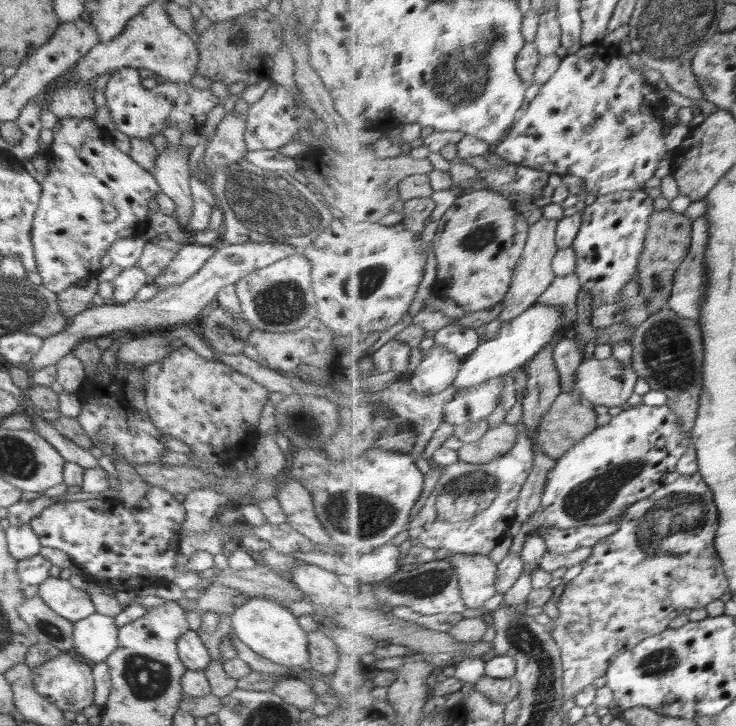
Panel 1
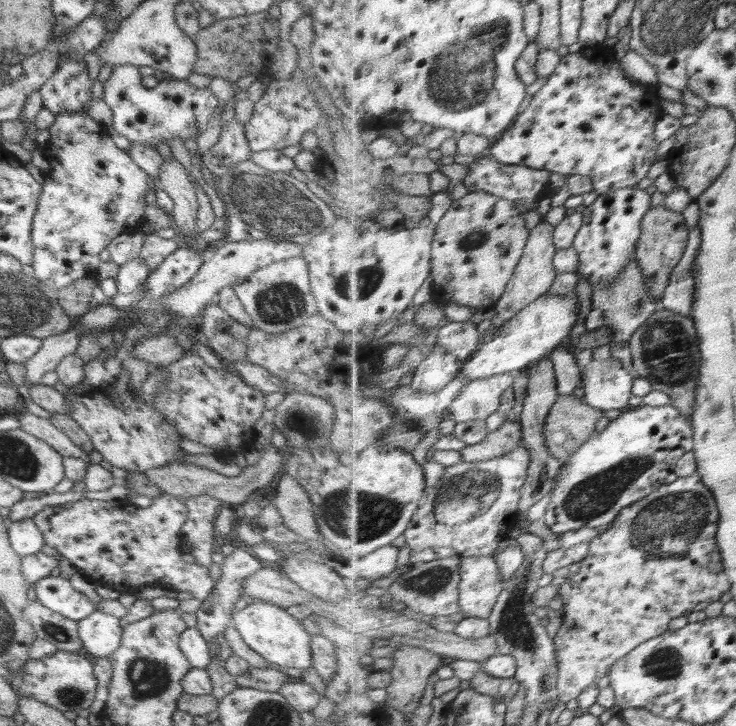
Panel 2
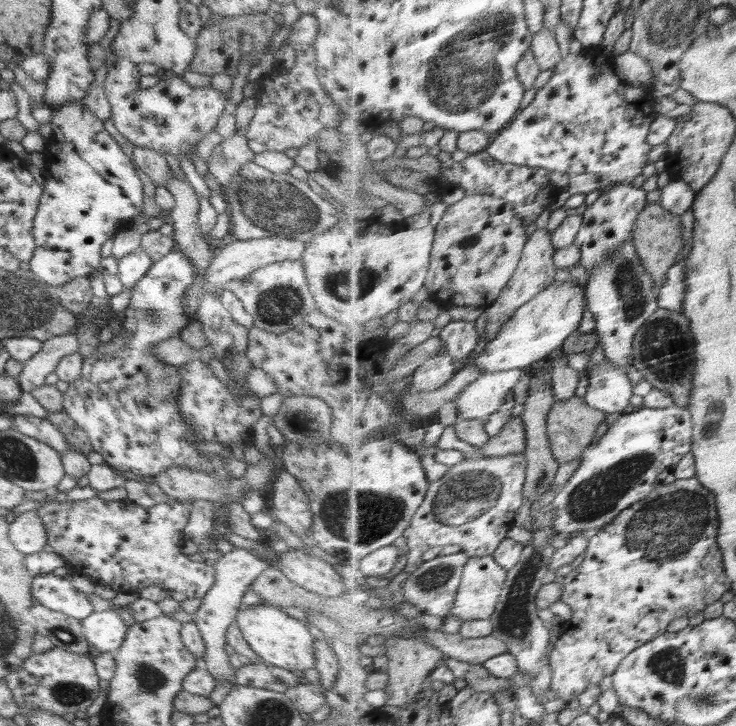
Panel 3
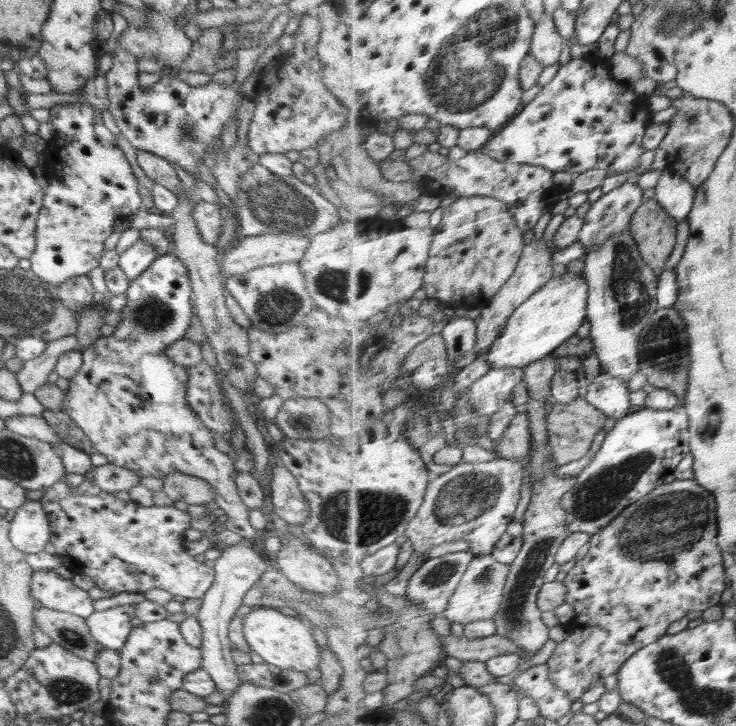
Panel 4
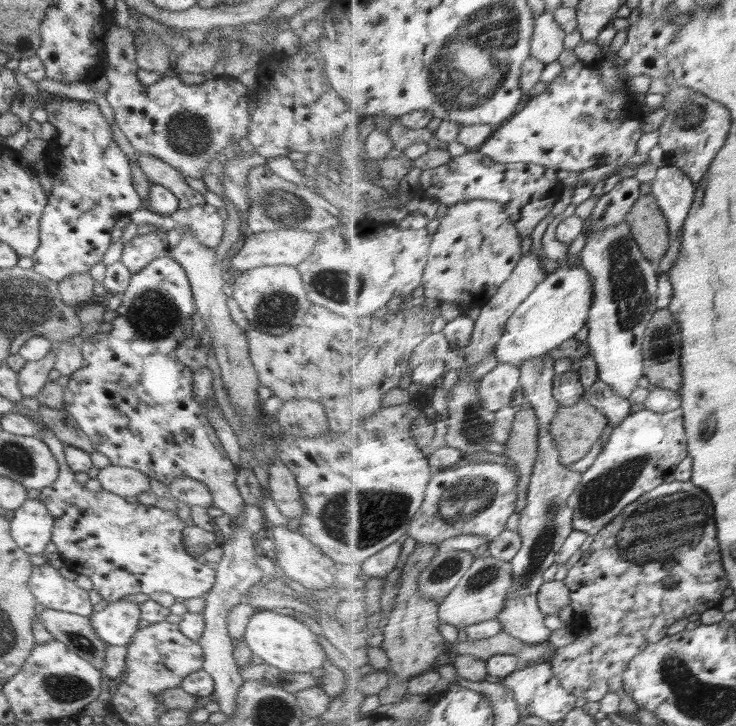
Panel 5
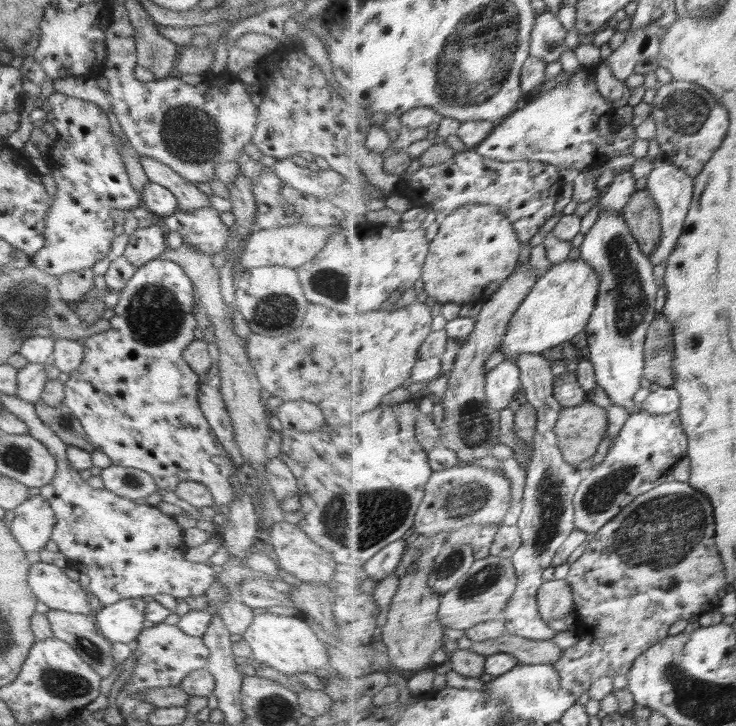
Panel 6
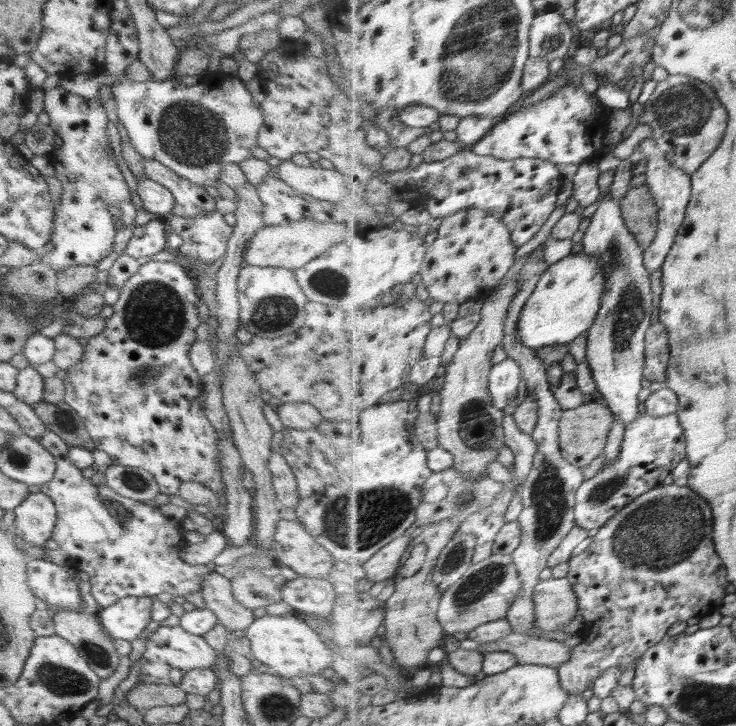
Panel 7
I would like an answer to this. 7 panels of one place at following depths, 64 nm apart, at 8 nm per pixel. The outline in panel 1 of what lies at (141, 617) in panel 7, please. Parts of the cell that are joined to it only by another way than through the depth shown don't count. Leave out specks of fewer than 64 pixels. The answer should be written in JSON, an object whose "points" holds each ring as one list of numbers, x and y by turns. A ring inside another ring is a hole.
{"points":[[95,613,73,623,74,654,91,665,105,662,118,648,118,629,114,618]]}

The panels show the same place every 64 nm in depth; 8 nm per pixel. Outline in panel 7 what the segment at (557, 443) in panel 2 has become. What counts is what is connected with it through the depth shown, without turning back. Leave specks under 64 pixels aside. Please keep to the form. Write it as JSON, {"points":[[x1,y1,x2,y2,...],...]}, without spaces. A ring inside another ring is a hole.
{"points":[[592,402,575,410,565,410,561,420,561,447,567,460,581,469,586,469,605,454,610,433,615,427,616,415,604,404]]}

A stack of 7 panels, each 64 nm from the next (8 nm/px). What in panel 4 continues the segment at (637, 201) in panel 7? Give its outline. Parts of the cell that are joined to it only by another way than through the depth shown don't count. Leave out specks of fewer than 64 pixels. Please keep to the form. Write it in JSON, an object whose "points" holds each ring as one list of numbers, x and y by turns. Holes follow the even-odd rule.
{"points":[[653,197,641,206,630,229,641,247,643,257,660,280,666,273,668,258,677,248,678,219,668,216,664,206]]}

